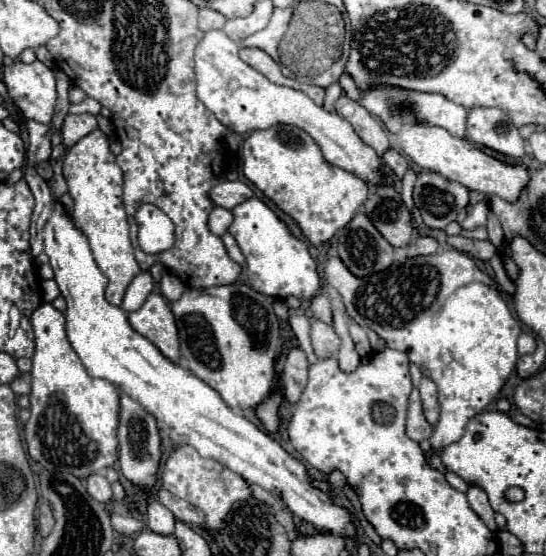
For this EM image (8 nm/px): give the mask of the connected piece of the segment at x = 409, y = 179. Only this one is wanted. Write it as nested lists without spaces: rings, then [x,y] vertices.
[[[408,169],[406,173],[404,173],[404,177],[402,177],[402,201],[404,201],[404,205],[412,211],[412,207],[414,207],[414,203],[412,203],[412,189],[414,189],[414,183],[416,183],[416,173],[412,171],[412,169]]]

